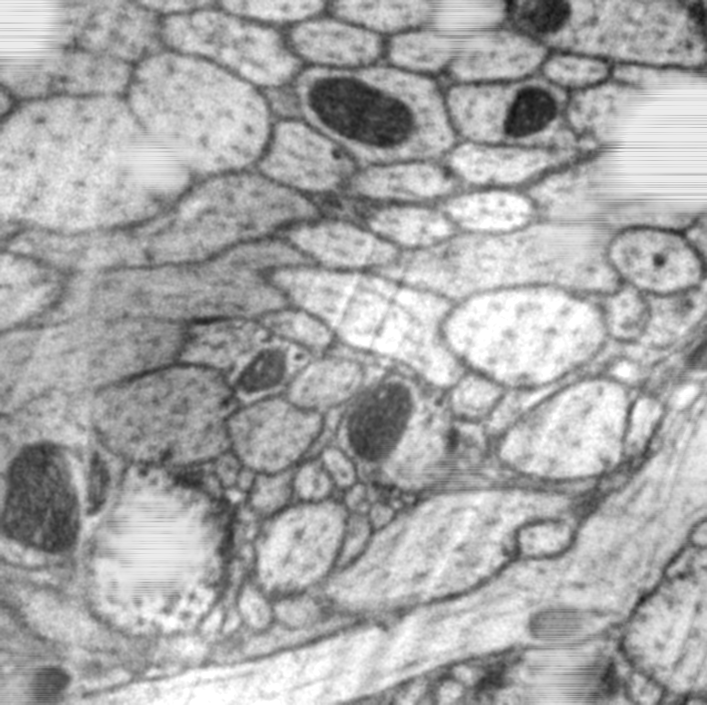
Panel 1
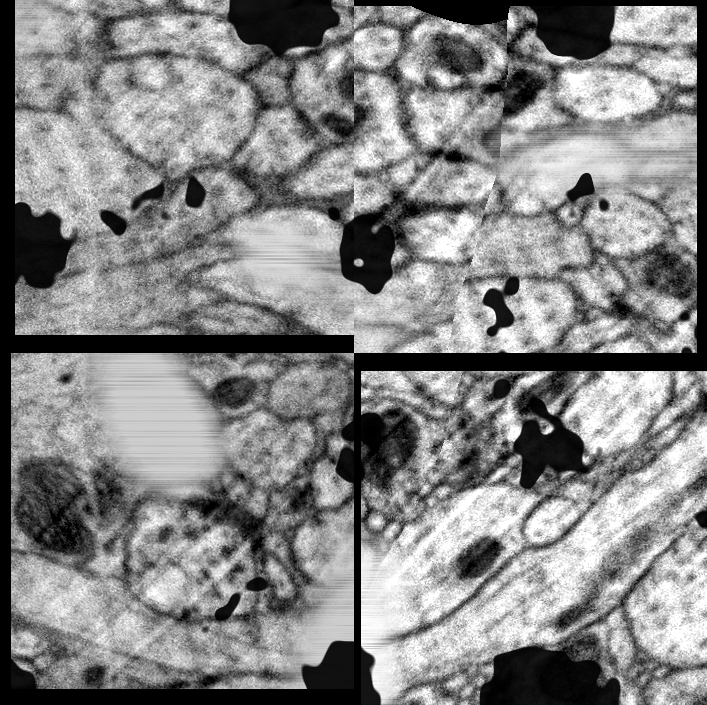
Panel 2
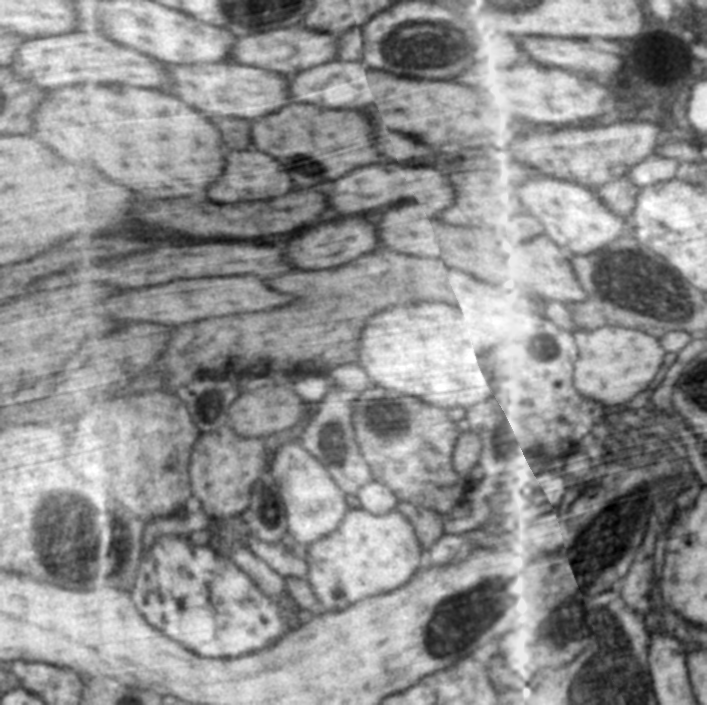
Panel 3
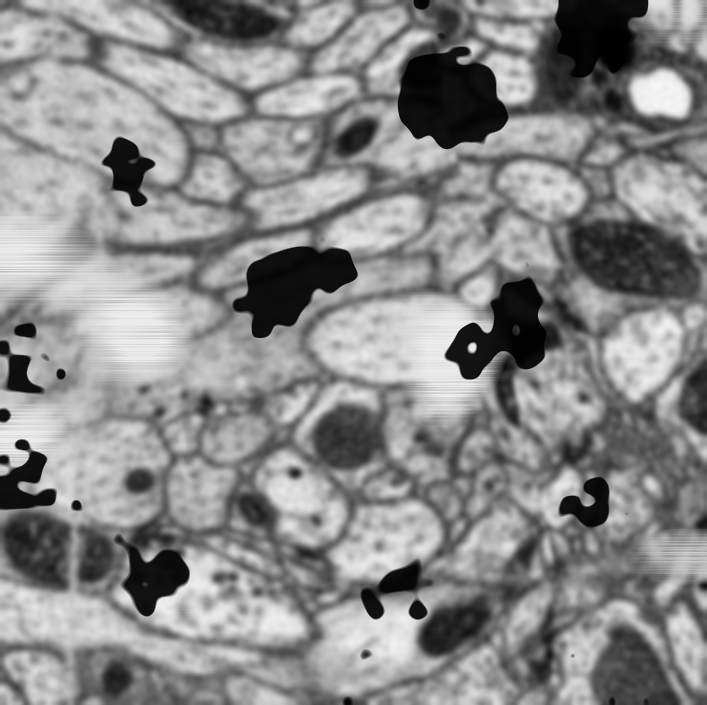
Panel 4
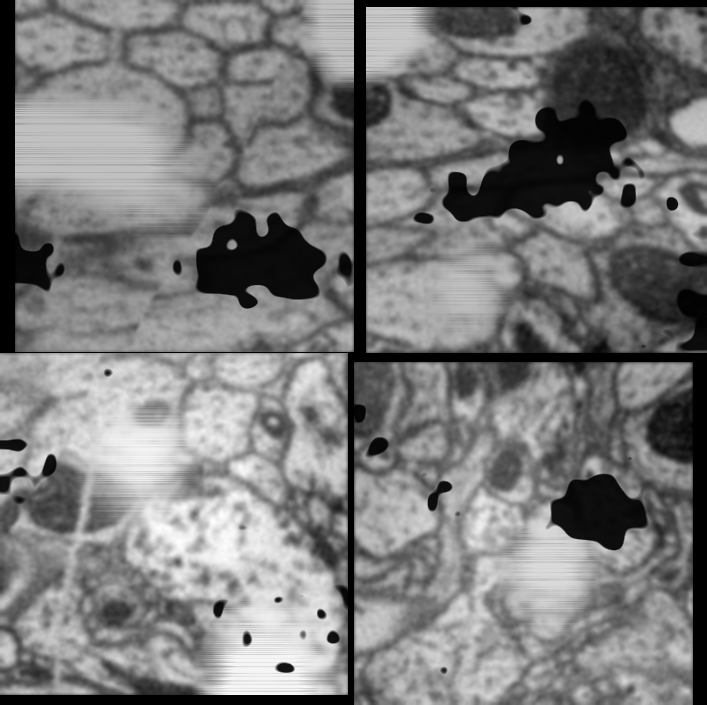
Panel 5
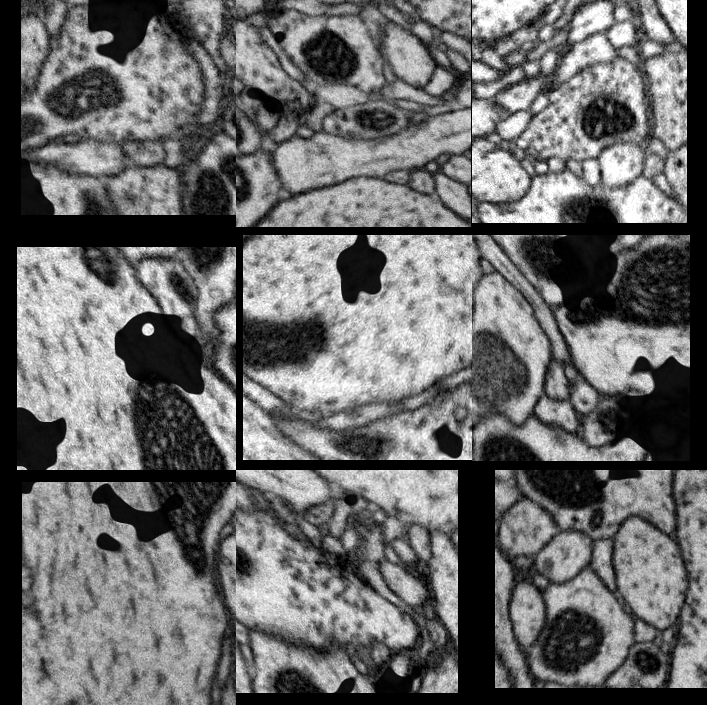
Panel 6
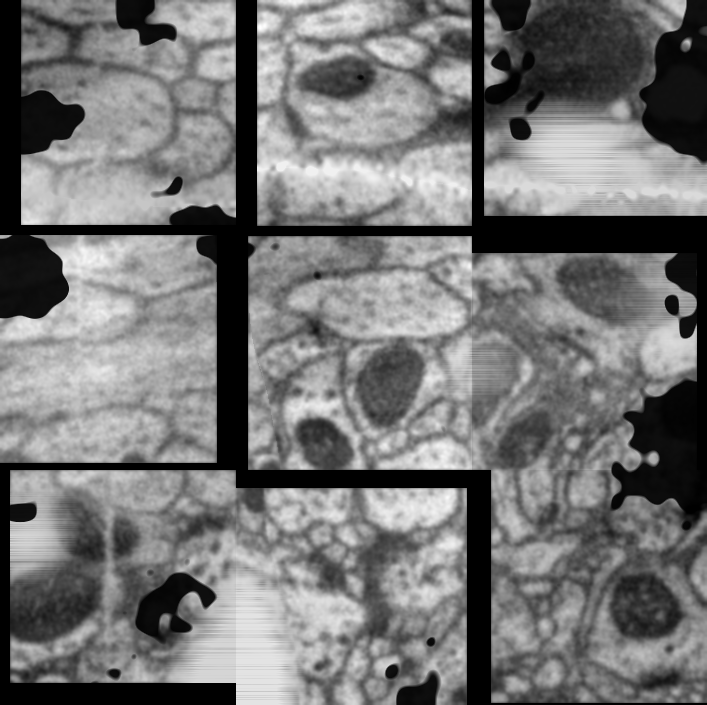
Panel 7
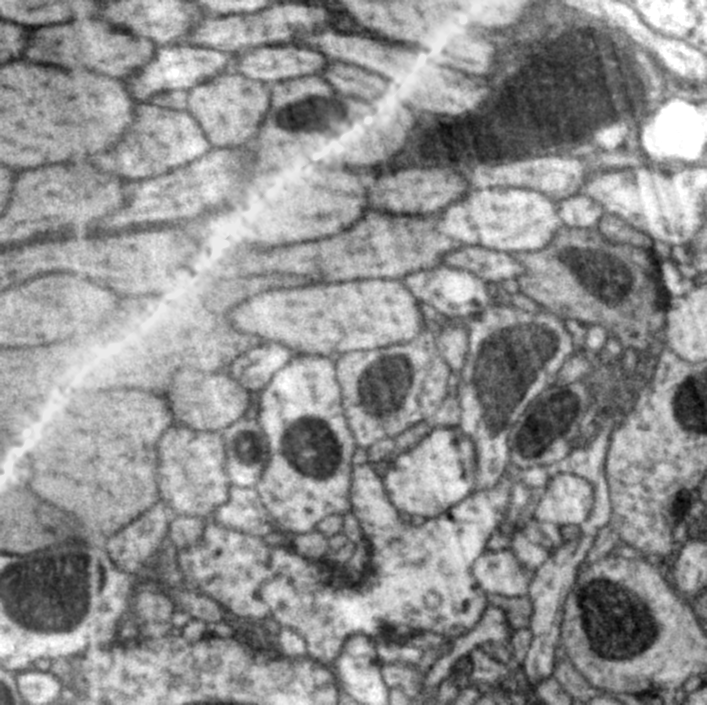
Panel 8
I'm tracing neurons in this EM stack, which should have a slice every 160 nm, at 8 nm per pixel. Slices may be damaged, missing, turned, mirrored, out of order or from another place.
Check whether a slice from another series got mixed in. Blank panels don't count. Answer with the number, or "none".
6

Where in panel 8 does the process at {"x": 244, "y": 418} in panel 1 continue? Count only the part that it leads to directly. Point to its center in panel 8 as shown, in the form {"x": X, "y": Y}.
{"x": 193, "y": 464}

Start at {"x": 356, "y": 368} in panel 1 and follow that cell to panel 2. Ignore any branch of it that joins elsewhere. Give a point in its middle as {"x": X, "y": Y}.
{"x": 312, "y": 388}

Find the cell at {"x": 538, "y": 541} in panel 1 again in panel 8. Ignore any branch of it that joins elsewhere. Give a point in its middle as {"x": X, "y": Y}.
{"x": 568, "y": 501}

